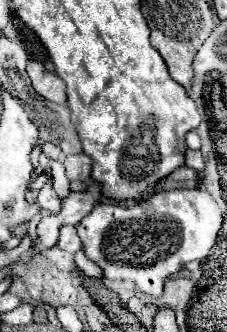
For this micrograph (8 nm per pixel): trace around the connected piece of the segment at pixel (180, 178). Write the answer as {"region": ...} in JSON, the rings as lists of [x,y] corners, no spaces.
{"region":[[[180,166],[176,168],[176,172],[172,172],[168,178],[160,180],[160,184],[156,184],[156,190],[172,190],[172,188],[196,188],[198,186],[198,172],[188,168],[188,166]]]}

